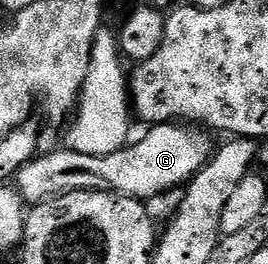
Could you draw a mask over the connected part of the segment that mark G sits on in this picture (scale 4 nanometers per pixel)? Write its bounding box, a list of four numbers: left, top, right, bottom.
[16,122,211,205]

